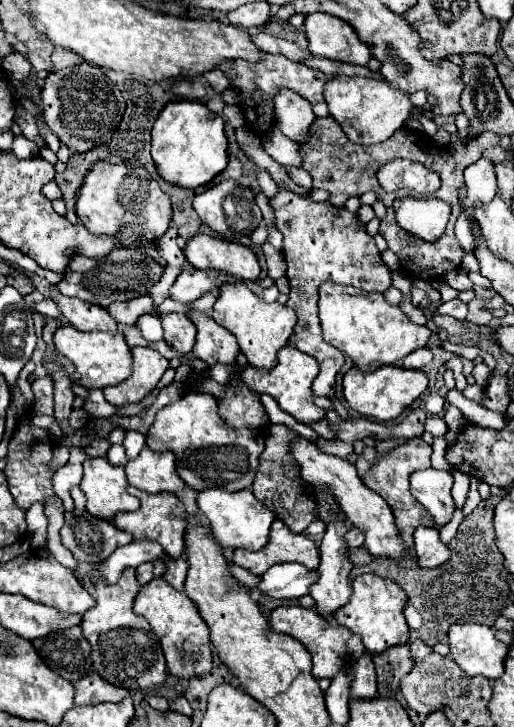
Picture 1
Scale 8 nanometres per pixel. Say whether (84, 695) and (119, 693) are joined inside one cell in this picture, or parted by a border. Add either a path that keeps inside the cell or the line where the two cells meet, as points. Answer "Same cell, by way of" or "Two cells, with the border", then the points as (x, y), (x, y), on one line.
Same cell, by way of (90, 689)

